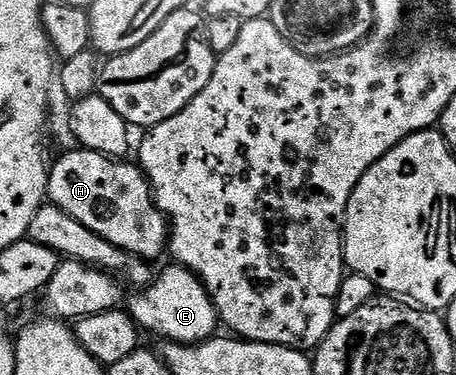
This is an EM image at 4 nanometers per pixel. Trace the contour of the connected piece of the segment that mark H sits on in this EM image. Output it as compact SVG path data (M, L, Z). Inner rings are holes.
M73 149L53 160L46 189L51 204L80 221L92 233L141 259L154 261L168 247L168 220L154 204L154 192L141 166L110 159L95 151Z

